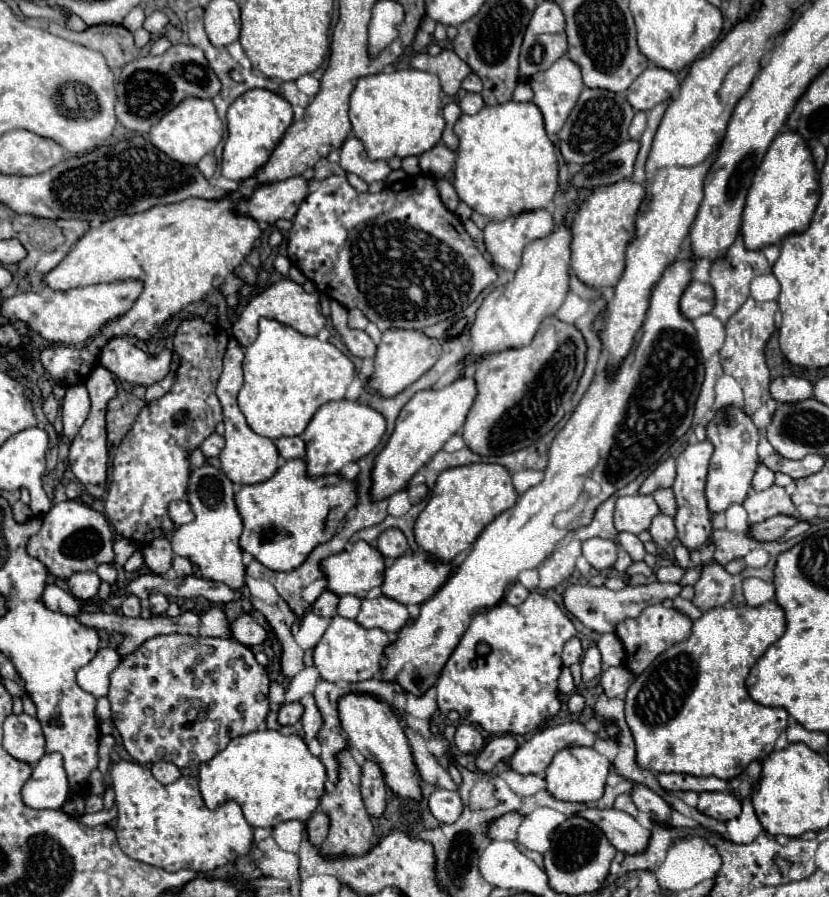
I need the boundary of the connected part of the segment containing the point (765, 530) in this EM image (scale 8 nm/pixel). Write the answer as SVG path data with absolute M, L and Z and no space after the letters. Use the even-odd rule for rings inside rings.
M775 515L763 523L749 525L749 537L755 541L777 541L789 527L795 525L795 519L787 519L787 515Z

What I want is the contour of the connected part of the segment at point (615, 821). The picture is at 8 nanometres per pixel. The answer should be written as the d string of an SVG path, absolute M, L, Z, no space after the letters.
M587 809L587 811L581 811L579 815L583 815L585 819L591 819L591 823L595 823L607 835L609 843L625 855L643 853L647 843L649 843L651 829L641 827L625 811L619 811L619 809Z

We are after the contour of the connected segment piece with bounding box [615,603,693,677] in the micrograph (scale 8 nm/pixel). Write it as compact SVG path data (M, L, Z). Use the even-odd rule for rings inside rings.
M661 603L649 605L647 609L641 611L639 617L625 619L615 629L615 635L621 639L621 643L625 647L625 663L623 665L635 677L639 677L655 661L655 657L659 657L665 649L669 649L675 643L687 641L691 635L691 627L693 627L693 621L685 613L681 613L677 609L667 609Z

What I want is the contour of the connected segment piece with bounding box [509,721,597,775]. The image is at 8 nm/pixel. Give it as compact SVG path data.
M579 721L543 729L541 733L535 733L527 743L523 743L511 755L509 767L521 775L543 773L559 749L577 747L577 745L591 747L595 737L597 735L589 733Z

